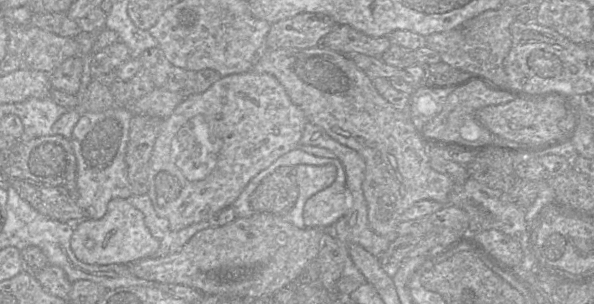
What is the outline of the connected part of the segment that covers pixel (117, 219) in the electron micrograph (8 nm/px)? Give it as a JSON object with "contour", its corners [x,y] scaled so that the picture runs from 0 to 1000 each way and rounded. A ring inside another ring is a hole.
{"contour":[[[205,651],[185,658],[172,717],[136,724],[120,780],[120,819],[130,852],[158,872],[224,865],[254,845],[266,816],[268,793],[247,750],[241,701]]]}

